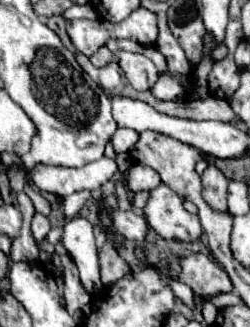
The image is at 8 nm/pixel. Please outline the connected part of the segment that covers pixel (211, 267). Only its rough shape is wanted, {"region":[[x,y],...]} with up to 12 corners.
{"region":[[204,253],[180,261],[182,281],[204,299],[232,291],[228,273]]}

